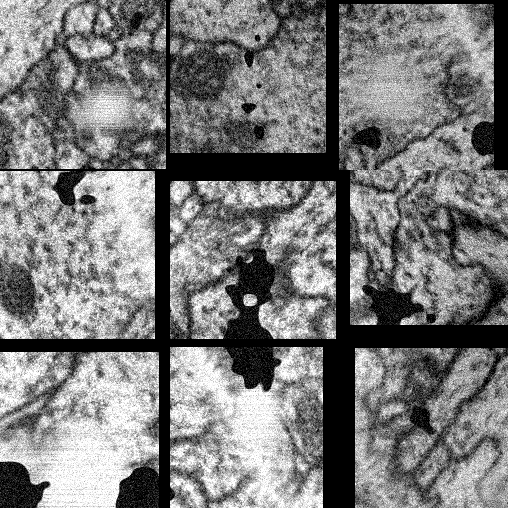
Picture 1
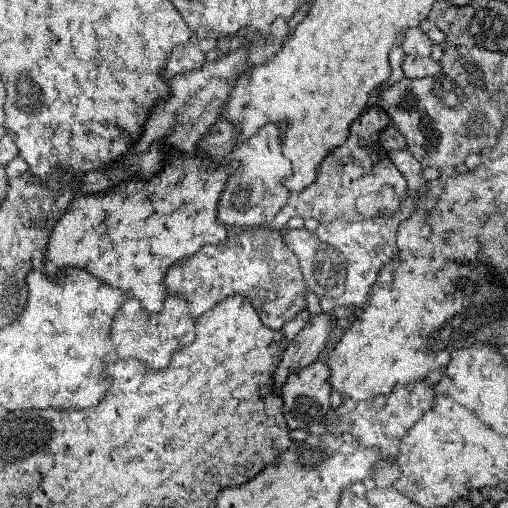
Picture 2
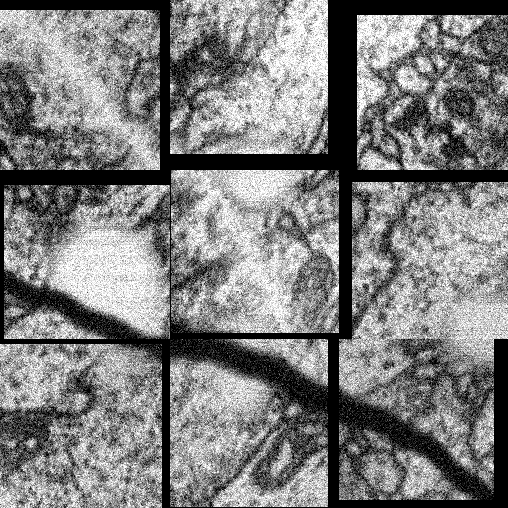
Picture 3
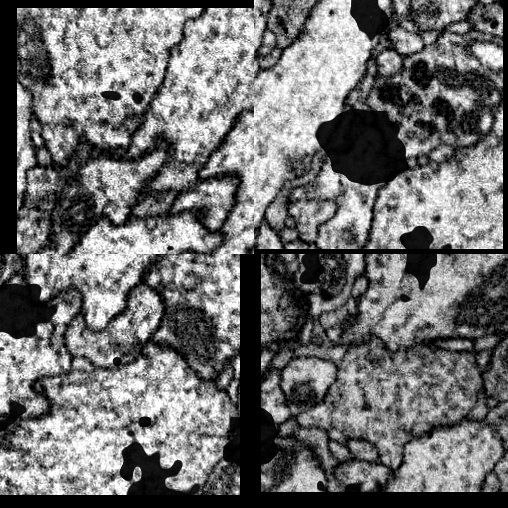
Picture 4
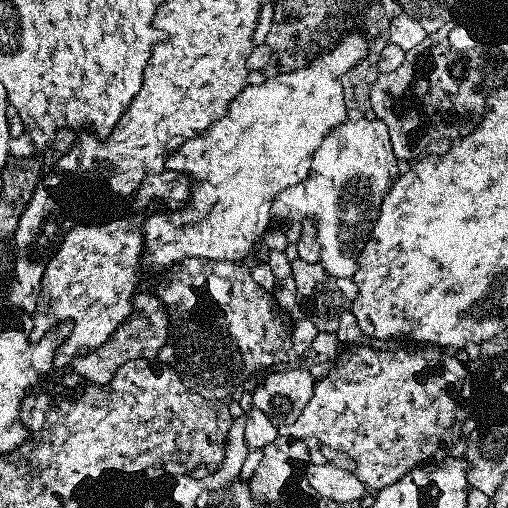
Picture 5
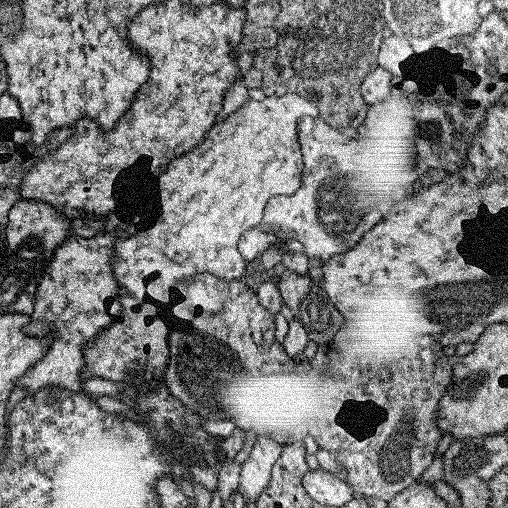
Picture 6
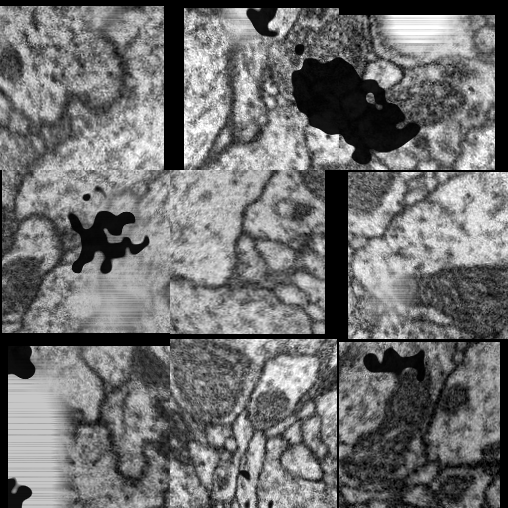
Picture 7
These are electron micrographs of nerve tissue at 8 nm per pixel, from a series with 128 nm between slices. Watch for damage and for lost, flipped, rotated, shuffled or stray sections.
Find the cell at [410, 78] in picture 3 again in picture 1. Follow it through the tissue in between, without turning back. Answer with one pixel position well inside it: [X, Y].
[84, 48]

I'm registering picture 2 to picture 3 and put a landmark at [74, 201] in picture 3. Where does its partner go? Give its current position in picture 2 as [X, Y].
[72, 166]

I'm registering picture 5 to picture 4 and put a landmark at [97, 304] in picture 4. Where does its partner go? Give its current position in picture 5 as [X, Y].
[108, 313]

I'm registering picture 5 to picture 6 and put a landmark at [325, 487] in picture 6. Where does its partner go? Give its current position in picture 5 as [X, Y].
[318, 475]

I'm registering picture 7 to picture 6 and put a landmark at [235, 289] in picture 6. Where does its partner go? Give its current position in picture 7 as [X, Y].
[225, 274]

